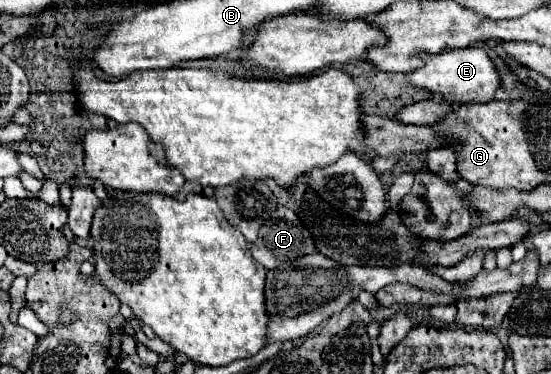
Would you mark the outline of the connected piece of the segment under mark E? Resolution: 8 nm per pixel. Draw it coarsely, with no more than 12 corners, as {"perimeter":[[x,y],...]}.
{"perimeter":[[483,49],[421,53],[407,83],[449,103],[489,103],[501,87]]}

